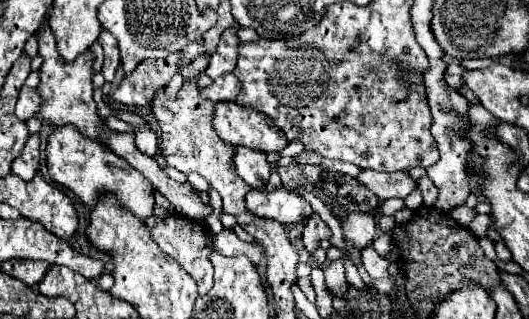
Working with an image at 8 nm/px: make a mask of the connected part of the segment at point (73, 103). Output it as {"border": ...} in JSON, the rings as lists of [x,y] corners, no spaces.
{"border":[[[48,19],[42,23],[42,29],[38,31],[38,53],[42,57],[42,67],[40,67],[40,93],[42,93],[42,107],[38,117],[46,119],[52,123],[52,127],[60,127],[66,123],[72,123],[78,127],[78,131],[86,137],[102,137],[100,131],[100,115],[96,109],[96,103],[92,99],[92,63],[94,63],[94,53],[82,53],[76,57],[76,61],[62,61],[58,49],[56,49],[56,39],[52,37],[52,31],[48,29]]]}

